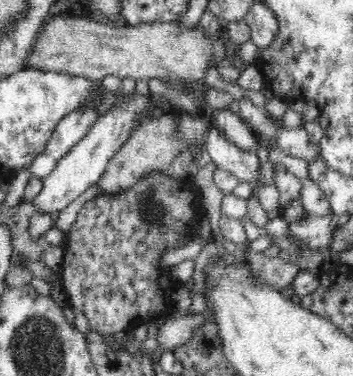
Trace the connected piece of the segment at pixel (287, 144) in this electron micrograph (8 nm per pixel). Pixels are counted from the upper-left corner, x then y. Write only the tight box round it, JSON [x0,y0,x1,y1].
[276,127,321,162]

